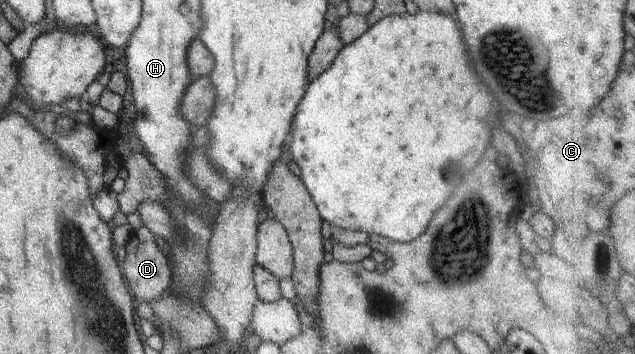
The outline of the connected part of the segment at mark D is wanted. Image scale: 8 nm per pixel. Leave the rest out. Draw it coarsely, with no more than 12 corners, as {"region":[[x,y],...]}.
{"region":[[144,226],[119,265],[136,300],[170,290],[171,266]]}

